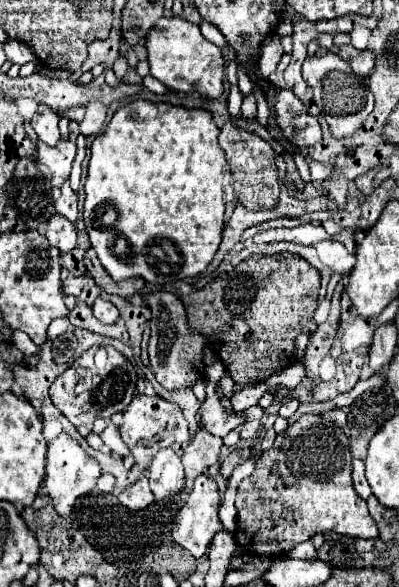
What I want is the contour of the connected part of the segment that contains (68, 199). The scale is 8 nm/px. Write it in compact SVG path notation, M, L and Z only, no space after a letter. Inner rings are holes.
M64 181L64 185L60 187L60 197L54 201L56 213L60 213L60 215L64 215L66 219L70 219L72 223L76 223L76 215L78 215L76 203L78 203L78 197L76 197L76 193L70 189L70 181Z

